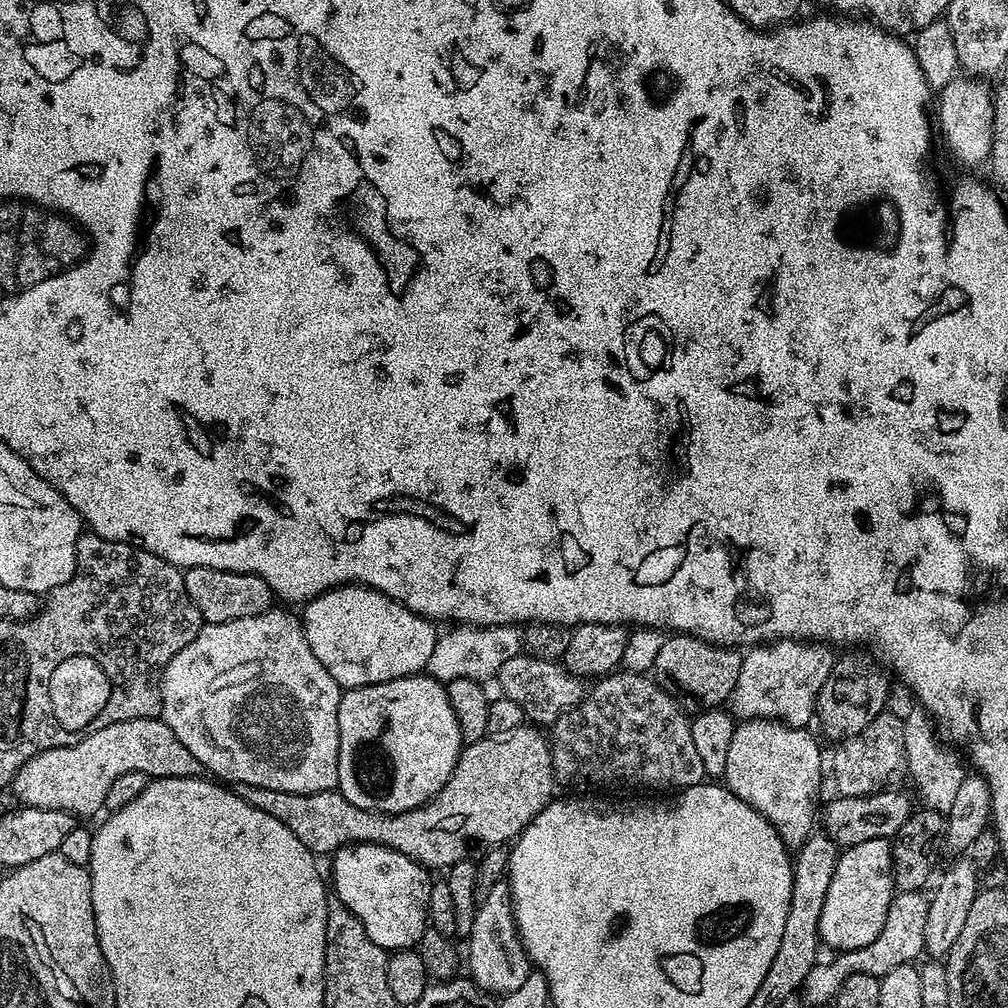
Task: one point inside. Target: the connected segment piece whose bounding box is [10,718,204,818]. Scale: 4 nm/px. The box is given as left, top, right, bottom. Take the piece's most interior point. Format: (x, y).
(77, 779)

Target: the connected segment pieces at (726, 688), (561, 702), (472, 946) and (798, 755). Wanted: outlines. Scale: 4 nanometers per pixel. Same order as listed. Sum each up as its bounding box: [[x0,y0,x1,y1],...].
[[651,634,743,714],[498,654,586,726],[466,882,530,994],[722,720,820,850]]

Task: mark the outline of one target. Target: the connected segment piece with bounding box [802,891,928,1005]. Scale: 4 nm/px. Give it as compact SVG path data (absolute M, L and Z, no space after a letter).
M920 892L895 893L891 900L890 909L886 914L882 931L870 945L858 950L837 953L829 964L818 962L806 974L802 989L802 1000L808 1004L828 1004L835 1001L838 990L850 974L870 974L877 978L890 974L897 966L913 963L919 955L922 956L925 944L926 918L928 917L928 900Z

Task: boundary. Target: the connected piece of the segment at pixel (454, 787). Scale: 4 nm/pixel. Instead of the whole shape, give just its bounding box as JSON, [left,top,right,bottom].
[234,726,553,870]

